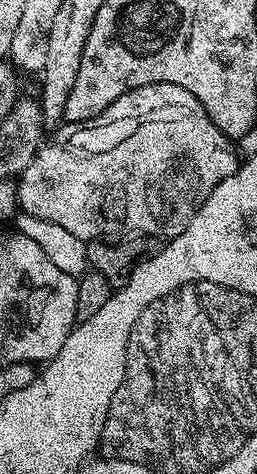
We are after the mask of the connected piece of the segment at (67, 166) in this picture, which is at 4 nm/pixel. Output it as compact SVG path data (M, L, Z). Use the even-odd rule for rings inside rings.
M164 82L130 90L125 96L113 100L113 104L109 104L109 108L105 108L105 112L101 112L97 117L89 119L88 122L67 122L60 125L52 134L55 135L52 138L50 135L49 140L44 141L39 147L37 156L33 156L29 168L25 168L22 174L18 175L17 206L22 213L32 214L41 220L49 220L53 224L61 224L61 228L73 232L73 236L77 236L85 243L96 240L119 240L124 236L146 236L163 240L175 238L181 232L185 232L185 228L191 222L191 216L199 212L200 204L215 191L221 180L225 180L225 176L233 176L241 161L232 139L226 138L221 128L217 128L217 124L209 120L197 96L193 96L193 92L185 92L185 88L177 88L177 84Z

